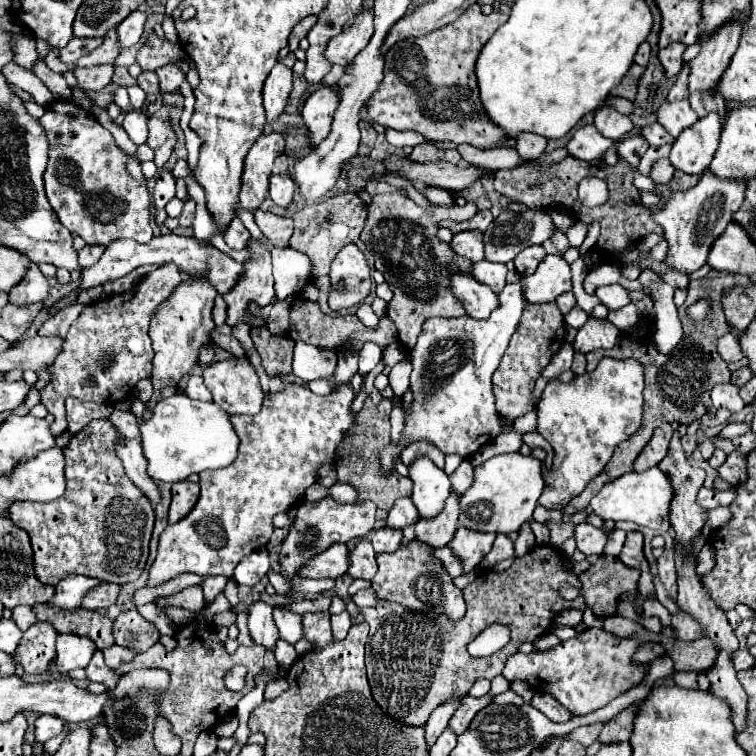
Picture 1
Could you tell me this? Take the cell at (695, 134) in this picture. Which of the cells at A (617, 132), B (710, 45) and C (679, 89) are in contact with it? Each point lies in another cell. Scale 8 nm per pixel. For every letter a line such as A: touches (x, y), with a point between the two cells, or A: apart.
A: apart
B: touches (714, 114)
C: apart

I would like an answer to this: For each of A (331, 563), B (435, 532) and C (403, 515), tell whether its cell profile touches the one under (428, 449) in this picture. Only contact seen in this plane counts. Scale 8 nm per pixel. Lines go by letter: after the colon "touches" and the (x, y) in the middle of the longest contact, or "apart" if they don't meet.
A: apart
B: apart
C: apart

